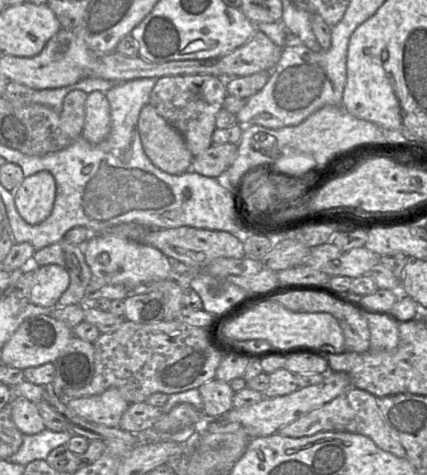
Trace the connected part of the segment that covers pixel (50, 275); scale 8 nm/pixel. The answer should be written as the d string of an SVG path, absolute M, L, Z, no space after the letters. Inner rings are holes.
M57 264L40 266L35 270L35 283L29 302L41 307L56 308L69 284L69 274L63 267Z

